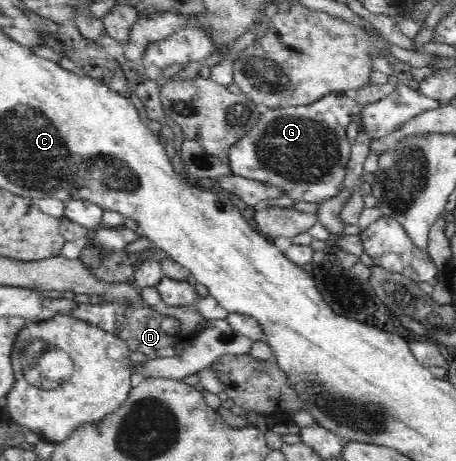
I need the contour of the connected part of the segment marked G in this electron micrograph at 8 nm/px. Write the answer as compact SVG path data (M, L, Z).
M345 92L328 93L311 105L269 109L267 113L261 115L259 123L253 126L244 138L229 148L231 174L265 183L268 181L283 189L287 196L296 201L317 203L335 197L343 185L352 149L351 141L347 140L347 127L351 122L359 121L361 111L362 105L357 104Z

